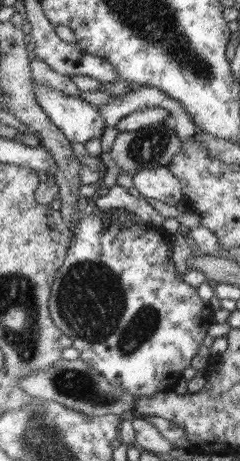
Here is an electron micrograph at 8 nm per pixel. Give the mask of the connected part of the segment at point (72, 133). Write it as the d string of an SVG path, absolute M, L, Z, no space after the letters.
M34 85L38 105L51 122L73 143L89 142L100 138L106 128L97 106L79 97L70 97L44 85Z

